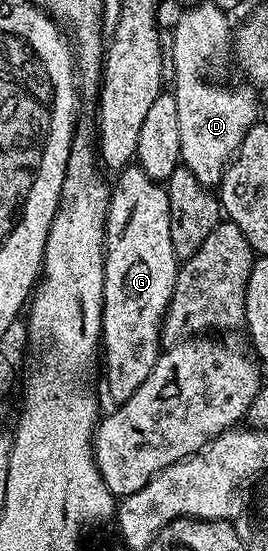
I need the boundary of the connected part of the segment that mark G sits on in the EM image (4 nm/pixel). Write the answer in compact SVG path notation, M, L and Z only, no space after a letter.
M128 166L118 173L115 185L110 185L109 206L107 207L107 240L103 244L103 257L105 258L105 270L103 271L103 334L101 337L101 358L107 362L107 392L115 399L115 402L127 400L149 378L153 366L157 362L161 351L160 332L163 326L163 319L167 316L167 308L171 304L171 295L174 292L174 282L177 271L177 261L173 254L173 238L169 238L169 198L166 187L162 183L149 178L145 170L138 166Z

